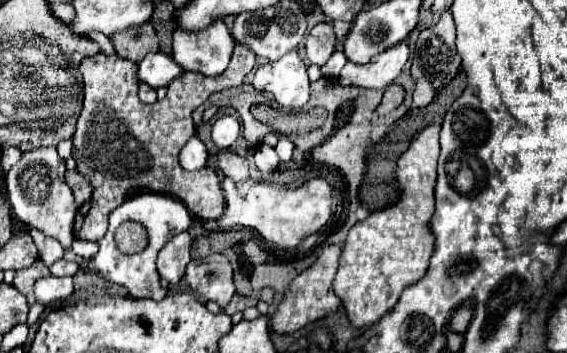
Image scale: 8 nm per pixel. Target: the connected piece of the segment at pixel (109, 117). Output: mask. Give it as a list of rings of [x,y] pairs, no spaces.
[[[234,47],[232,61],[222,75],[204,77],[204,75],[198,75],[192,71],[184,71],[168,85],[168,95],[164,99],[158,99],[154,105],[146,105],[138,99],[138,83],[136,83],[136,75],[134,75],[134,63],[130,63],[128,59],[122,59],[118,55],[104,55],[104,53],[96,55],[96,59],[84,59],[80,65],[80,73],[84,77],[84,109],[82,109],[78,125],[76,125],[72,157],[78,163],[78,171],[94,187],[94,193],[92,193],[90,201],[86,201],[78,209],[76,223],[74,223],[76,237],[86,239],[86,241],[100,241],[108,229],[110,211],[124,203],[130,187],[148,187],[154,193],[172,195],[172,197],[180,199],[182,203],[186,203],[188,211],[192,215],[196,215],[198,219],[204,219],[204,221],[220,219],[226,203],[224,203],[224,193],[220,189],[214,169],[190,173],[178,165],[178,151],[194,135],[192,111],[198,105],[202,105],[212,93],[226,89],[226,87],[242,85],[244,77],[252,71],[252,67],[254,67],[254,53],[246,47]]]

